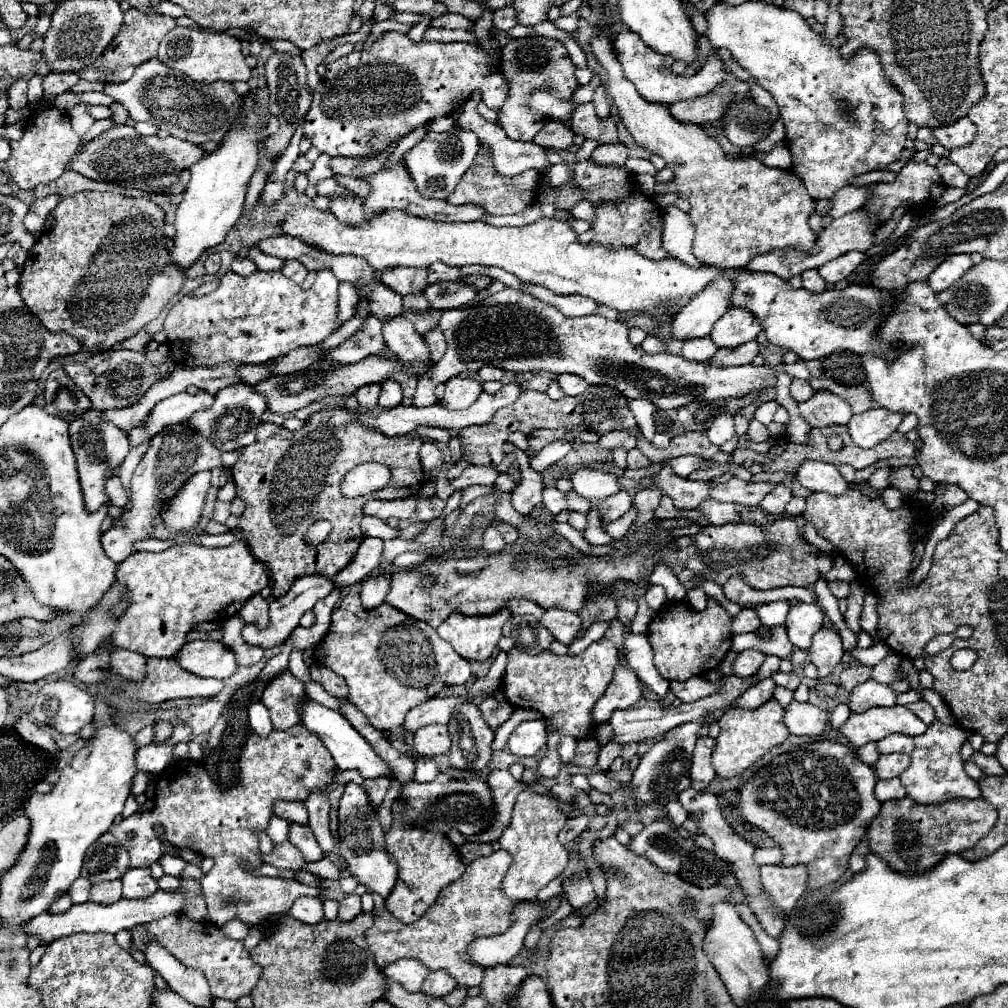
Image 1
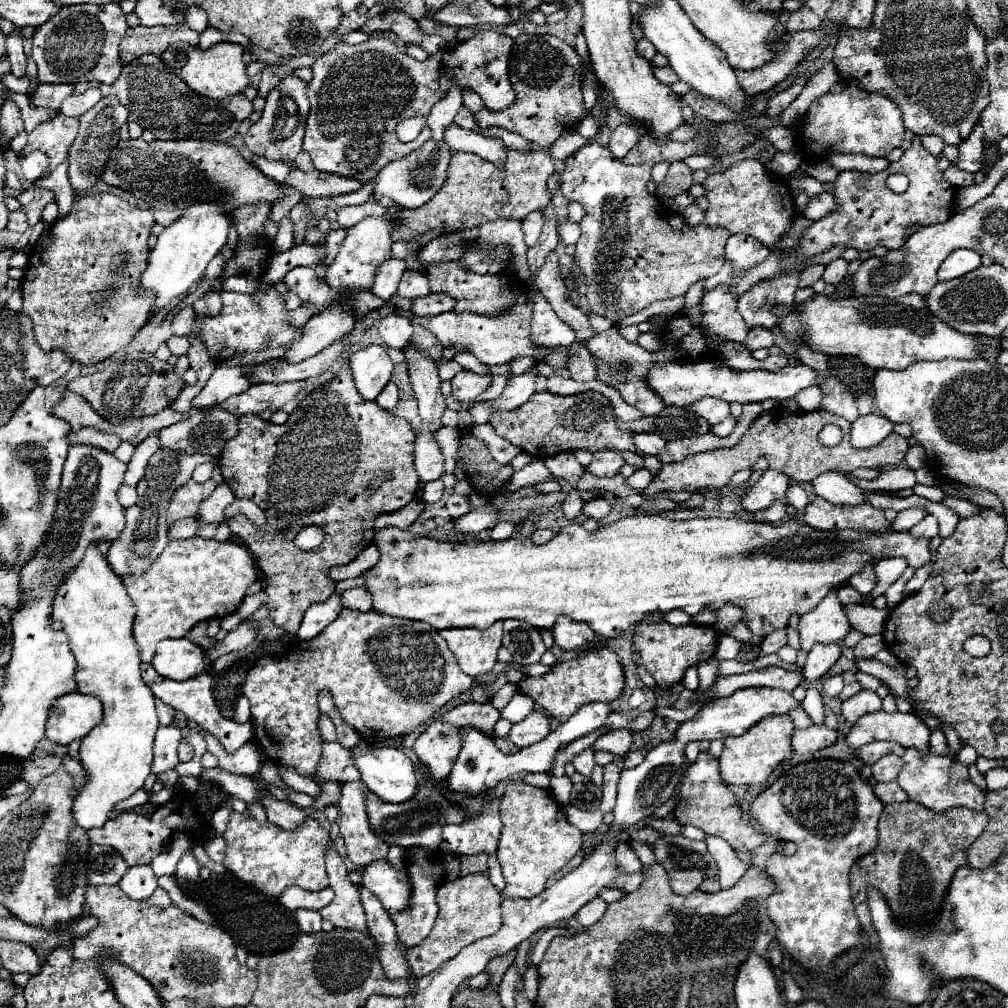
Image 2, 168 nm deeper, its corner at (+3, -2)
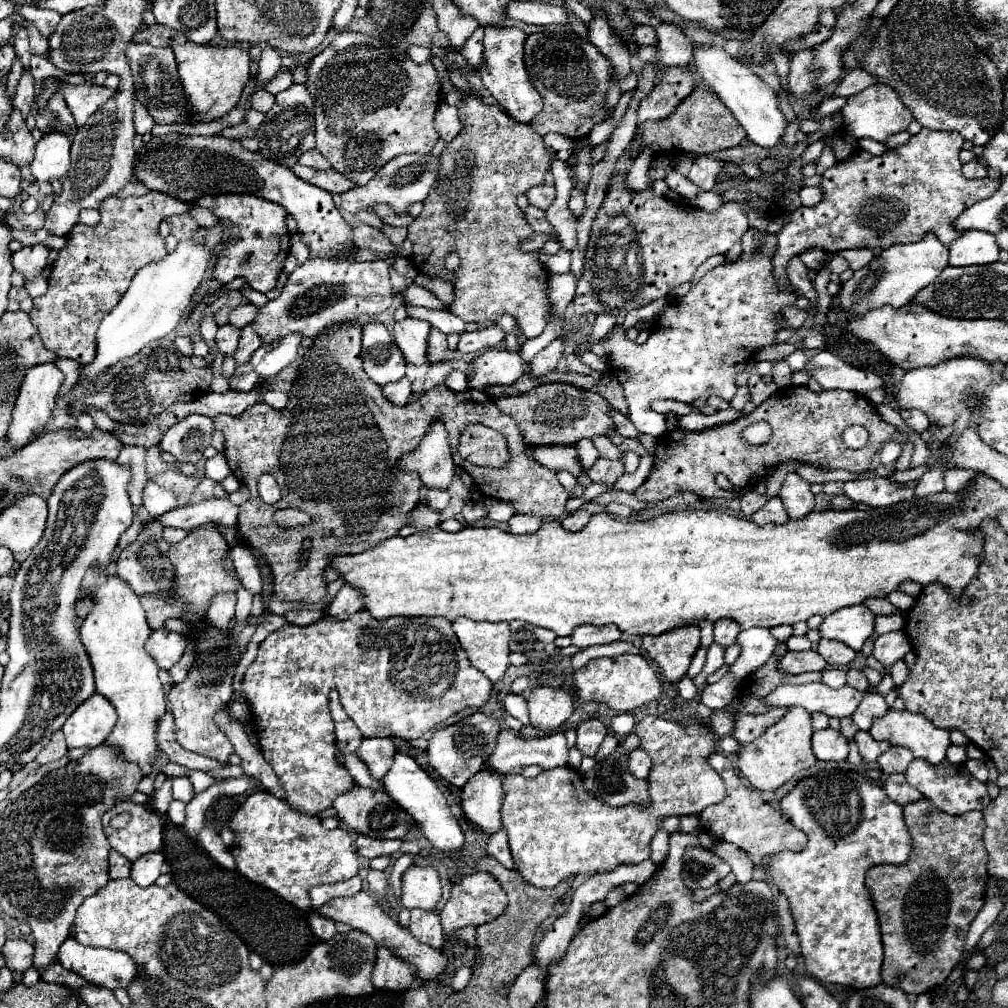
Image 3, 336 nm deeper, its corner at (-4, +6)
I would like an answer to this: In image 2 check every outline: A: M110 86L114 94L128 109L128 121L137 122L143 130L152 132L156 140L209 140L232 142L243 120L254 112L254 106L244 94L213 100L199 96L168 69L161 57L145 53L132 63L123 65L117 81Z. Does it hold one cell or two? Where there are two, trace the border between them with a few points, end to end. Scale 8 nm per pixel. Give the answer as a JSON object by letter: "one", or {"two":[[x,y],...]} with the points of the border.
{"A":"one"}

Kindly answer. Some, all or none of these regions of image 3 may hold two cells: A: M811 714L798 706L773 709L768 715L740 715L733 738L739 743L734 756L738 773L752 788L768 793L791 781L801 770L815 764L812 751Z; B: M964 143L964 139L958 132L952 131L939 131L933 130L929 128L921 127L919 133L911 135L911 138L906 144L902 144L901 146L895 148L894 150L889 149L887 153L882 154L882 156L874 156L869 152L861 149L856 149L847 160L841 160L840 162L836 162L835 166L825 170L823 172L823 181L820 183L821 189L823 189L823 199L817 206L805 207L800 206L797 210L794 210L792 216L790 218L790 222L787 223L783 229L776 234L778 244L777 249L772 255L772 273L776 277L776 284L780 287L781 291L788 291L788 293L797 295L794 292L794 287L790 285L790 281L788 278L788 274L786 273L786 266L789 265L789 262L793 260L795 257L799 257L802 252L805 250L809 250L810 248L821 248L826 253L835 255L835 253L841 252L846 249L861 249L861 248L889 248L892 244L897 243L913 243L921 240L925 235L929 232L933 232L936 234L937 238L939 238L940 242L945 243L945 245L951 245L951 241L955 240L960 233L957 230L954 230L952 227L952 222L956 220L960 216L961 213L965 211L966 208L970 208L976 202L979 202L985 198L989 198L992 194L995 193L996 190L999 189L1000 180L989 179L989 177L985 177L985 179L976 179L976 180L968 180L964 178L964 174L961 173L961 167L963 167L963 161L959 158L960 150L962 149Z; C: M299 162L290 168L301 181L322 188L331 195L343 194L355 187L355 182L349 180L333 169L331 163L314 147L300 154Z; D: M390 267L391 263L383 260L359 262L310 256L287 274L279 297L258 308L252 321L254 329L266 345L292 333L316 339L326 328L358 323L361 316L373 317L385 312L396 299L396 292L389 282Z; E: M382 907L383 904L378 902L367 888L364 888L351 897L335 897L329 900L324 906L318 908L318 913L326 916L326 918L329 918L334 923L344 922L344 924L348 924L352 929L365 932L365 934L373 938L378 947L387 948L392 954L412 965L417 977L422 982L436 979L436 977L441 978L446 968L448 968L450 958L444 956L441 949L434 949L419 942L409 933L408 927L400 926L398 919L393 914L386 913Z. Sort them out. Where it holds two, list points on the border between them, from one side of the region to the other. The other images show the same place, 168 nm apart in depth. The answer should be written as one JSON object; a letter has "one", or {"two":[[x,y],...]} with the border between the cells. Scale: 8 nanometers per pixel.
{"A":{"two":[[788,708],[778,720],[768,725],[754,739],[739,743]]},"B":"one","C":{"two":[[298,163],[320,169],[331,168]]},"D":"one","E":"one"}

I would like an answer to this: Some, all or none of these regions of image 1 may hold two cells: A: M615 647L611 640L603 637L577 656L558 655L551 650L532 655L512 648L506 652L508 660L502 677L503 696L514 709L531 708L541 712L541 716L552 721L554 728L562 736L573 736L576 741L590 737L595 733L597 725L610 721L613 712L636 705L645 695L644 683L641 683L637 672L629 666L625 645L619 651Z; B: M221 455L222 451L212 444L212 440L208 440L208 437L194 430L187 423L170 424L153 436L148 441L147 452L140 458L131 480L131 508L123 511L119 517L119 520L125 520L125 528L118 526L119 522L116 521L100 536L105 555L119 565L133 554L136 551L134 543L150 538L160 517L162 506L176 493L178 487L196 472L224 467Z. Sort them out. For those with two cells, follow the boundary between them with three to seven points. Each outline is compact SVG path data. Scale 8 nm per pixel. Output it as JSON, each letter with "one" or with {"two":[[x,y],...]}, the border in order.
{"A":{"two":[[619,650],[612,677],[596,700],[592,710],[592,719],[596,725]]},"B":"one"}

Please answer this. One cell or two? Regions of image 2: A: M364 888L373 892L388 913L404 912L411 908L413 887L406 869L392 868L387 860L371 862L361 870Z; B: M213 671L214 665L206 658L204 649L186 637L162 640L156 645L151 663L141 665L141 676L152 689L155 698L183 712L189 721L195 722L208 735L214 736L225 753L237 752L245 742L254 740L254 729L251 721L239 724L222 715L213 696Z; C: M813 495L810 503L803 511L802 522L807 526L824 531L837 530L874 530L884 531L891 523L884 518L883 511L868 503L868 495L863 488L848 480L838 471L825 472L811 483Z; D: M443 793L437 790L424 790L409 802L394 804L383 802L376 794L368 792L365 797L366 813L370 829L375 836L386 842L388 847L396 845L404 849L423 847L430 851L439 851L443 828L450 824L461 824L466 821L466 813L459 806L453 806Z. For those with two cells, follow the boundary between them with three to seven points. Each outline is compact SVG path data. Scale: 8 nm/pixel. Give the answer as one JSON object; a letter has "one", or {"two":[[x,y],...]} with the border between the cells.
{"A":"one","B":{"two":[[151,663],[162,676],[174,680],[191,677],[205,670],[211,663]]},"C":{"two":[[812,496],[817,494],[837,505],[847,506],[867,503]]},"D":"one"}

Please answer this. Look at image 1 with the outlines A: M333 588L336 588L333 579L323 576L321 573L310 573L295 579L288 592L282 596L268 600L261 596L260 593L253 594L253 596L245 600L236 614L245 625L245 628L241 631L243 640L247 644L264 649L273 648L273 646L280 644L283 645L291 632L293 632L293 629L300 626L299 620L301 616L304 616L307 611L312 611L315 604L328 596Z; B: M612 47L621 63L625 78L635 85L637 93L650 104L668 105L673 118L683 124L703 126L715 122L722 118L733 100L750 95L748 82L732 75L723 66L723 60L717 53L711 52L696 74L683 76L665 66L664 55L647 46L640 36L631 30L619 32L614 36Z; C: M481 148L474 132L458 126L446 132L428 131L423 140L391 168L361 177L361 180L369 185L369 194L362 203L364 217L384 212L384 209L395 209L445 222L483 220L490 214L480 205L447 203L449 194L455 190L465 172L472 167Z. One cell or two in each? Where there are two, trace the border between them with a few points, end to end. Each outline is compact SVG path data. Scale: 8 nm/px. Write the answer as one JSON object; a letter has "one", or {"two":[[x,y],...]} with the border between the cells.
{"A":{"two":[[269,600],[267,611],[269,622],[267,626],[259,629],[256,626],[245,625]]},"B":{"two":[[731,75],[729,74],[706,95],[694,99],[674,101],[668,105]]},"C":{"two":[[403,159],[416,189],[423,196],[446,199]]}}

